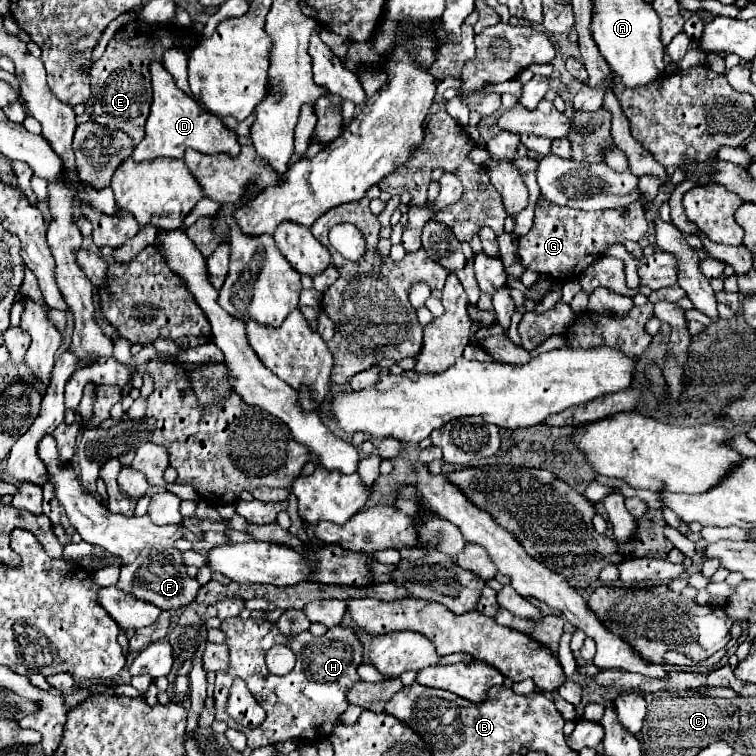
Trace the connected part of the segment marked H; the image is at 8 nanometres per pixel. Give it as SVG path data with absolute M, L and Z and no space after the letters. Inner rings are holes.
M226 618L222 622L222 632L228 636L226 646L230 648L230 666L226 674L244 678L248 690L256 702L266 710L266 720L262 726L248 730L240 726L240 731L248 738L248 748L262 748L268 744L280 744L286 740L322 740L328 738L340 722L340 716L348 708L346 692L360 682L358 666L364 662L364 650L356 632L348 626L332 626L324 636L312 636L310 632L300 632L296 636L284 636L276 622L262 618ZM272 644L286 644L294 650L298 662L296 668L286 676L270 676L264 664L264 654Z

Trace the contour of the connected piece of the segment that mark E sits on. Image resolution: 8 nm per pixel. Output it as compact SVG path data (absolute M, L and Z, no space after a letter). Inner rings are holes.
M132 20L116 30L112 40L106 46L106 52L100 60L94 62L90 70L92 78L92 96L86 102L86 112L90 118L102 126L108 128L120 128L130 134L134 144L142 142L144 138L144 124L150 112L152 102L152 80L150 80L150 64L162 63L162 57L166 50L178 48L190 56L190 48L198 44L198 34L188 26L178 24L146 24ZM178 36L178 40L176 40Z

